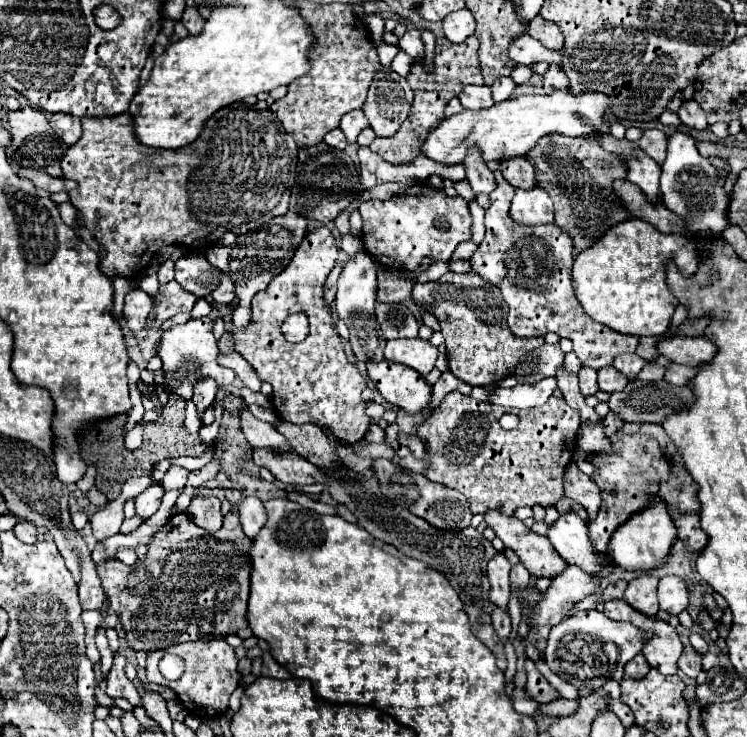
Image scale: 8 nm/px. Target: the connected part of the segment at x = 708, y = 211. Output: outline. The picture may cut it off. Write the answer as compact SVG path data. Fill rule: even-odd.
M681 130L671 134L667 146L667 158L661 168L663 168L661 172L663 202L671 206L671 210L689 224L689 232L693 236L717 236L727 224L725 212L729 206L729 196L717 184L719 180L717 168L711 166L709 160L701 158L697 150L697 140Z

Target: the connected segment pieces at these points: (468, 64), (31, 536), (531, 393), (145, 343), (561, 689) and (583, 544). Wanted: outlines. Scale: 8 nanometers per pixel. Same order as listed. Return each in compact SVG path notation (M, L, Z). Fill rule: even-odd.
M471 36L469 40L465 40L461 44L451 44L449 40L439 38L431 70L425 68L425 60L413 62L411 70L407 74L409 86L414 91L414 101L411 105L409 118L403 122L403 126L399 128L399 132L395 136L375 138L369 148L375 154L379 154L383 160L393 162L393 164L409 164L409 162L417 160L419 156L423 156L421 146L425 144L429 130L433 130L433 126L443 122L447 102L451 98L455 98L463 90L463 86L467 86L467 84L485 84L481 68L479 68L479 60L477 60L477 48L479 48L479 42L475 36Z
M17 522L13 532L25 544L35 544L37 542L37 528L31 522Z
M545 378L537 384L517 384L513 388L497 388L491 394L489 402L501 404L505 408L519 408L519 410L537 408L547 402L547 398L553 394L555 388L557 388L555 378Z
M209 316L191 318L185 324L175 324L163 332L163 338L161 338L161 330L157 330L157 328L143 328L135 336L137 336L137 342L139 342L139 348L143 352L145 362L149 362L155 352L161 356L163 372L165 372L165 378L169 380L165 384L169 388L173 388L185 400L191 398L191 386L197 378L211 376L211 378L215 378L217 384L231 384L235 380L235 372L231 368L217 364L219 346L217 346L217 338L213 334L213 320ZM159 338L161 338L161 342L157 346Z
M541 662L541 664L537 664L537 670L547 678L547 682L563 696L563 698L569 698L569 700L579 700L579 690L575 688L575 686L571 686L571 684L567 684L567 682L563 682L557 674L553 674L549 668L547 668L547 664L545 662Z
M559 514L557 522L547 526L547 538L555 546L555 550L569 562L585 572L599 572L599 566L611 560L605 554L597 554L593 546L589 546L589 536L585 532L585 520L577 514Z

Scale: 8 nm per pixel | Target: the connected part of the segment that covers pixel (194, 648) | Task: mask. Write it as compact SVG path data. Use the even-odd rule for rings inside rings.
M221 638L209 640L209 642L197 640L197 642L183 642L177 646L169 646L165 650L149 652L145 672L147 672L149 682L163 684L163 686L175 690L175 694L183 702L183 706L189 712L193 712L195 716L219 716L229 708L229 696L239 686L241 674L237 670L237 662L239 662L239 658L235 656L235 648L231 648L225 640L221 640ZM163 652L171 652L171 654L185 658L185 674L175 682L163 678L157 668L157 662L163 656Z

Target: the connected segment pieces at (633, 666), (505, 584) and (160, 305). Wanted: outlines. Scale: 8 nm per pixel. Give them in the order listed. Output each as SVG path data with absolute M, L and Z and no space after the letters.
M637 654L627 666L625 666L625 674L629 676L629 678L645 678L645 674L649 672L649 662L645 660L645 656L643 654Z
M503 552L495 554L487 564L487 574L491 582L489 598L493 604L501 608L507 608L509 602L509 570L511 570L511 562Z
M171 280L169 284L163 284L159 294L155 296L155 308L153 308L153 312L157 316L155 326L161 328L161 324L167 318L173 318L179 312L191 312L195 302L197 302L197 296L183 290L177 280Z

